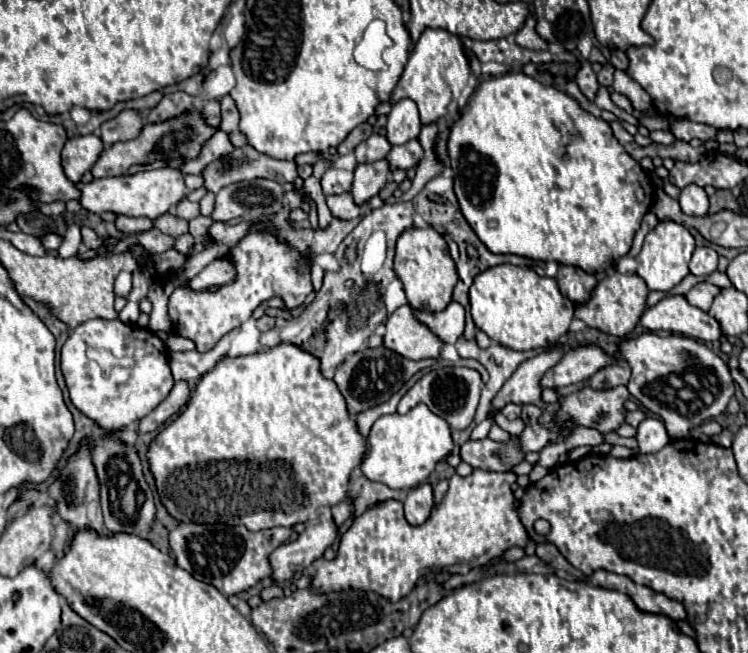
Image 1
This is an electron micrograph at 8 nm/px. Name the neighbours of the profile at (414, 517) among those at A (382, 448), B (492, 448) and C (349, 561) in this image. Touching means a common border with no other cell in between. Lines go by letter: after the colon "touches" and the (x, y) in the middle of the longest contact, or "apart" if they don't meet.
A: touches (417, 485)
B: apart
C: touches (415, 524)

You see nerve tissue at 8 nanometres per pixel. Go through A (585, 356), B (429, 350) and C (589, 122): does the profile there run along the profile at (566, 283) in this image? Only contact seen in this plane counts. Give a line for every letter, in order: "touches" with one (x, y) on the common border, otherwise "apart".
A: apart
B: apart
C: touches (578, 266)

